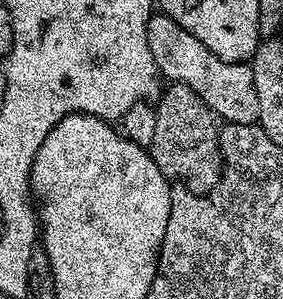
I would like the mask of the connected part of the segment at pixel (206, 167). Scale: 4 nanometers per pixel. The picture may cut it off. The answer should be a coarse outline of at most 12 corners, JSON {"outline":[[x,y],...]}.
{"outline":[[190,86],[154,104],[152,157],[207,194],[222,171],[221,121]]}

